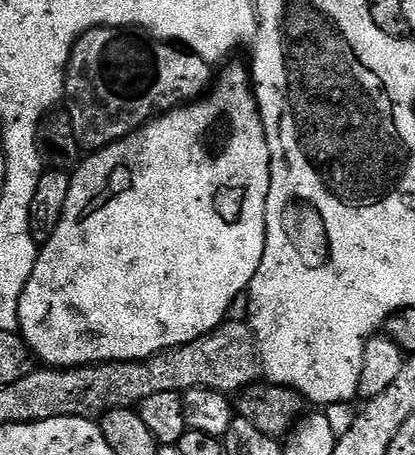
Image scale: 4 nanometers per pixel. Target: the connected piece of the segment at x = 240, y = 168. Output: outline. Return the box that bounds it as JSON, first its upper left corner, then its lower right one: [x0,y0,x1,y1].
[18,65,270,369]

